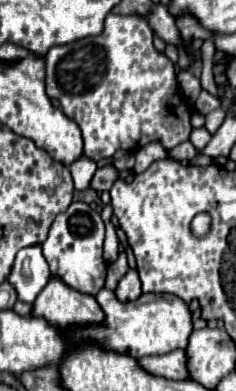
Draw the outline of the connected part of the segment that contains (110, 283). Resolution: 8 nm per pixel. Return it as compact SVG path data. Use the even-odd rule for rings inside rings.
M119 253L119 259L117 259L113 265L109 265L105 287L113 291L113 289L117 287L117 281L127 273L127 269L129 269L129 265L127 265L127 257L125 257L125 253Z

